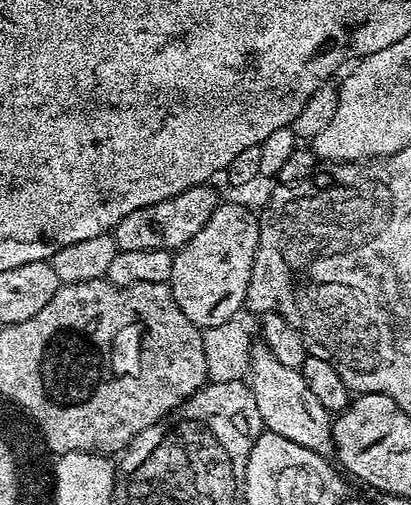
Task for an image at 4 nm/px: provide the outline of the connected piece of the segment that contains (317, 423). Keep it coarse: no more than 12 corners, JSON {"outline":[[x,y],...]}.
{"outline":[[250,351],[248,384],[265,430],[322,456],[331,412],[299,368]]}

